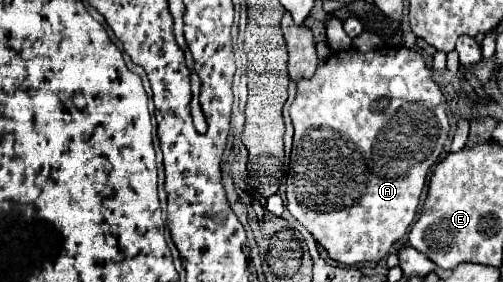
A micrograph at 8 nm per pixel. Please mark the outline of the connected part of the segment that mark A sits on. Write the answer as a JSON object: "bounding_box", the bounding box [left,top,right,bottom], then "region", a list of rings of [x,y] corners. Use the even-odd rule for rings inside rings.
{"bounding_box":[285,47,451,265],"region":[[[407,47],[377,49],[377,53],[345,49],[319,63],[313,79],[297,83],[297,95],[289,107],[295,137],[285,193],[287,209],[333,261],[343,265],[381,261],[407,233],[417,213],[425,177],[451,131],[445,103],[423,55]]]}

